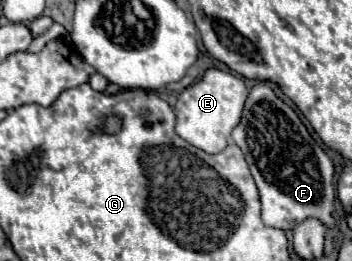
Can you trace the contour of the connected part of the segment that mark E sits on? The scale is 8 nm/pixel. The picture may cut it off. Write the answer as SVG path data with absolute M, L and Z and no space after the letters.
M207 69L193 85L185 87L179 93L179 99L175 103L175 115L177 115L175 131L181 139L203 149L205 153L219 153L229 143L231 129L239 123L245 99L247 99L247 87L243 79L239 79L229 71Z

